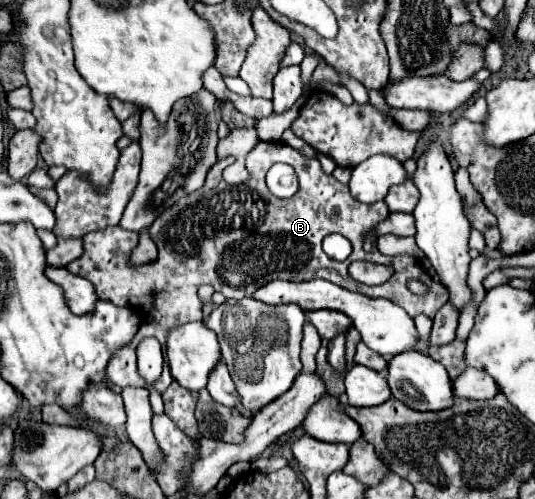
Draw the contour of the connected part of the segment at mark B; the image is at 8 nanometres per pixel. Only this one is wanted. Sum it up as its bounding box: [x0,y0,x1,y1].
[65,142,449,394]

